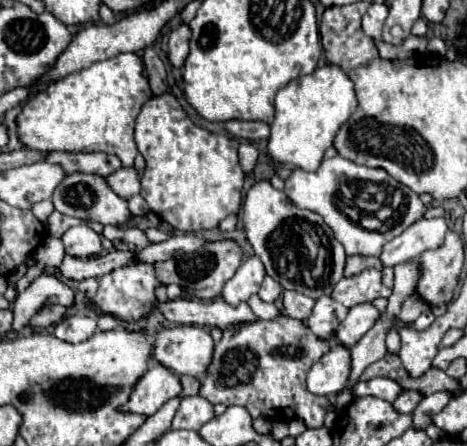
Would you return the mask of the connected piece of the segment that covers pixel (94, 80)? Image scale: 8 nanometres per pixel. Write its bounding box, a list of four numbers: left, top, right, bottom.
[17,53,151,169]

